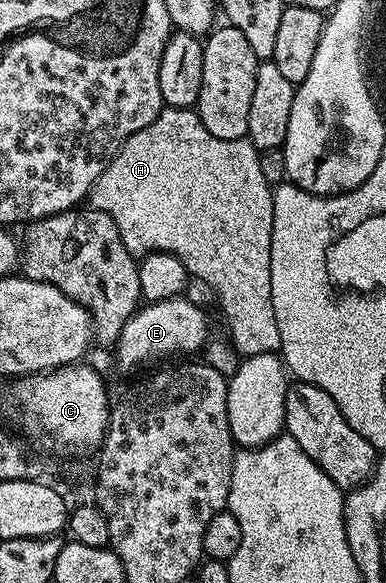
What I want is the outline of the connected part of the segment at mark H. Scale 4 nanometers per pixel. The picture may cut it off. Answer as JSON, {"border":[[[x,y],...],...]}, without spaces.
{"border":[[[167,106],[141,132],[129,136],[125,144],[117,152],[114,160],[105,168],[103,175],[98,178],[89,191],[89,202],[94,209],[105,212],[117,224],[117,232],[121,232],[121,240],[125,248],[136,256],[151,254],[154,250],[169,252],[185,264],[188,275],[192,279],[200,278],[209,289],[215,290],[215,298],[223,309],[223,318],[227,321],[227,330],[231,333],[230,345],[236,355],[248,358],[249,356],[261,356],[262,354],[274,354],[281,347],[281,331],[277,328],[277,316],[275,315],[275,301],[271,295],[271,237],[273,236],[273,186],[265,180],[261,173],[260,151],[255,149],[247,138],[237,140],[221,140],[201,124],[198,113],[194,109],[182,110],[176,106]]]}

